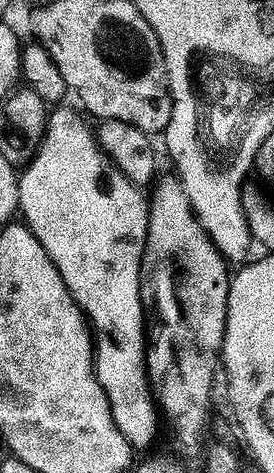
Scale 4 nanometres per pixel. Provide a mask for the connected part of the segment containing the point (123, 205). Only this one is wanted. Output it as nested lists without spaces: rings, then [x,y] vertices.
[[[76,110],[54,111],[48,117],[47,133],[34,151],[35,159],[33,154],[26,163],[27,171],[19,174],[19,209],[22,221],[49,252],[93,327],[95,375],[107,393],[115,426],[136,451],[147,450],[159,434],[159,418],[161,422],[147,362],[149,322],[145,317],[143,257],[151,203],[148,195],[111,163],[99,146],[92,123]]]

